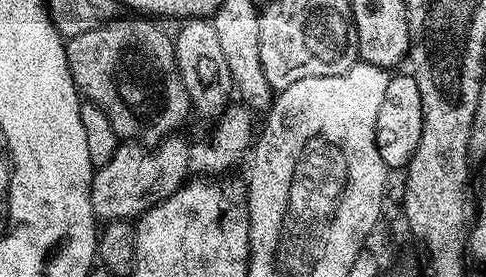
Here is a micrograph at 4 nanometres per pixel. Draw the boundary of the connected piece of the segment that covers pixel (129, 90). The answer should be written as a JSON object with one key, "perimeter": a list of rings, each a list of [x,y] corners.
{"perimeter":[[[117,17],[109,23],[98,25],[98,29],[90,29],[90,33],[78,33],[78,37],[67,40],[66,57],[77,92],[87,102],[98,105],[102,113],[106,113],[117,140],[155,145],[181,130],[180,126],[187,121],[188,115],[190,116],[190,104],[176,68],[173,36],[169,32],[167,35],[156,24],[159,22],[151,18],[132,18],[136,19]]]}

